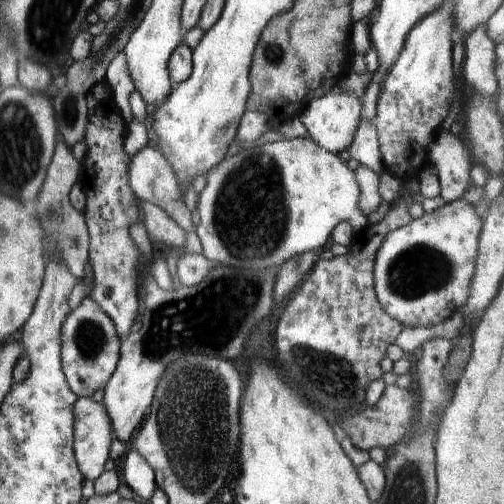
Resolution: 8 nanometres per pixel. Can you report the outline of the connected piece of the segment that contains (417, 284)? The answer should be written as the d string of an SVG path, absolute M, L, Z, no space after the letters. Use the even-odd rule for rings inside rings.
M464 199L390 231L375 256L374 288L386 314L406 327L438 325L462 310L475 271L483 215Z

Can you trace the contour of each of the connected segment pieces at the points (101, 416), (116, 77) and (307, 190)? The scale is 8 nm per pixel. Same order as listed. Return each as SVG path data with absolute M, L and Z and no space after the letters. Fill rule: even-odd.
M78 397L73 404L74 432L73 451L76 464L84 480L93 482L105 471L104 463L109 459L110 445L113 441L110 421L103 404L98 404L90 397Z
M119 52L108 65L105 79L111 85L115 96L115 103L123 114L123 119L132 122L130 94L135 88L130 78L125 52Z
M310 136L294 137L279 142L267 143L264 145L250 144L240 147L240 150L226 158L224 162L216 165L211 171L208 171L207 184L198 195L198 214L200 214L200 223L195 229L198 238L202 244L203 255L211 261L217 262L218 265L226 265L237 269L260 270L278 267L295 254L302 254L308 251L321 252L329 246L330 238L334 227L342 221L349 222L354 232L364 226L368 226L367 217L360 210L360 186L356 180L356 173L348 167L348 163L340 159L338 155L325 151L319 147Z

